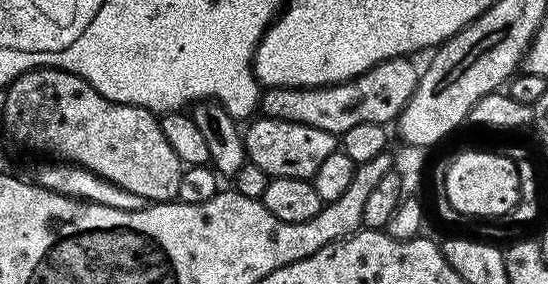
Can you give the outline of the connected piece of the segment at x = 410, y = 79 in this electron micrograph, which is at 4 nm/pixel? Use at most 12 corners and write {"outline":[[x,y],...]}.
{"outline":[[397,56],[342,84],[271,88],[277,120],[341,134],[389,125],[408,106],[420,68]]}

